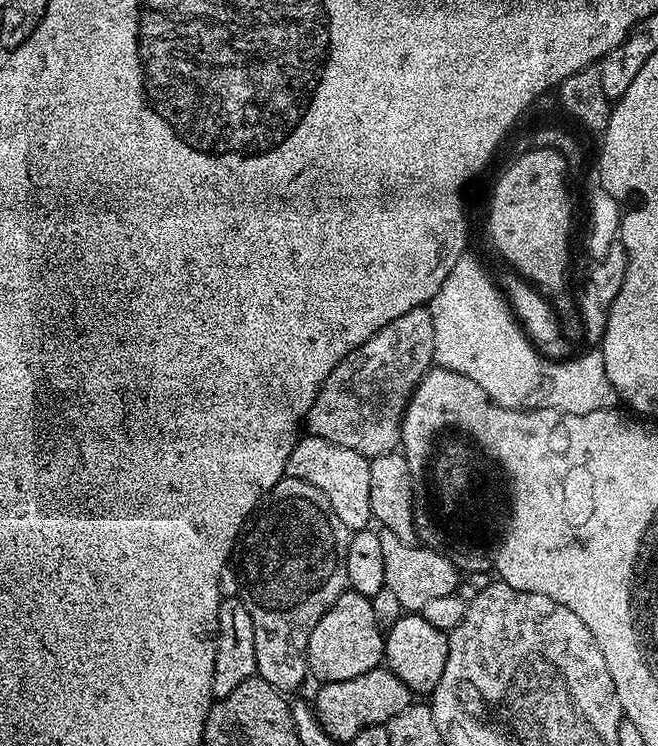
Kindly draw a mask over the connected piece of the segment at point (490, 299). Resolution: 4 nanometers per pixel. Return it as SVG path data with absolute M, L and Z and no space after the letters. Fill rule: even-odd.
M471 254L462 255L458 262L454 262L454 270L446 274L446 282L442 282L438 294L434 294L430 307L434 318L435 363L482 386L493 404L521 410L549 408L581 416L594 410L611 408L617 403L614 386L606 378L603 355L599 351L588 350L592 352L586 353L585 356L573 355L563 360L548 360L541 356L525 335L497 281L494 282L488 277L487 270Z

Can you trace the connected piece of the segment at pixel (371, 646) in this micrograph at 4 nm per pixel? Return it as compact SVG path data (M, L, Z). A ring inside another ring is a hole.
M354 591L342 593L338 598L338 602L334 602L334 606L330 606L330 610L326 610L326 614L322 614L322 622L318 622L318 626L314 626L314 634L310 634L310 646L308 647L308 671L313 677L317 676L317 681L329 684L330 682L346 682L346 678L358 678L358 674L366 674L370 670L381 667L384 660L384 638L385 633L382 631L379 622L374 618L374 606L371 599Z

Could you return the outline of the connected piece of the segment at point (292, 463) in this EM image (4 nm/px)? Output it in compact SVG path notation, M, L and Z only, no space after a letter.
M311 434L301 435L294 450L290 450L287 475L293 480L305 480L310 486L318 486L318 490L330 498L334 514L346 522L349 533L360 532L373 523L370 510L370 460L358 454L358 450L326 442L326 438Z

